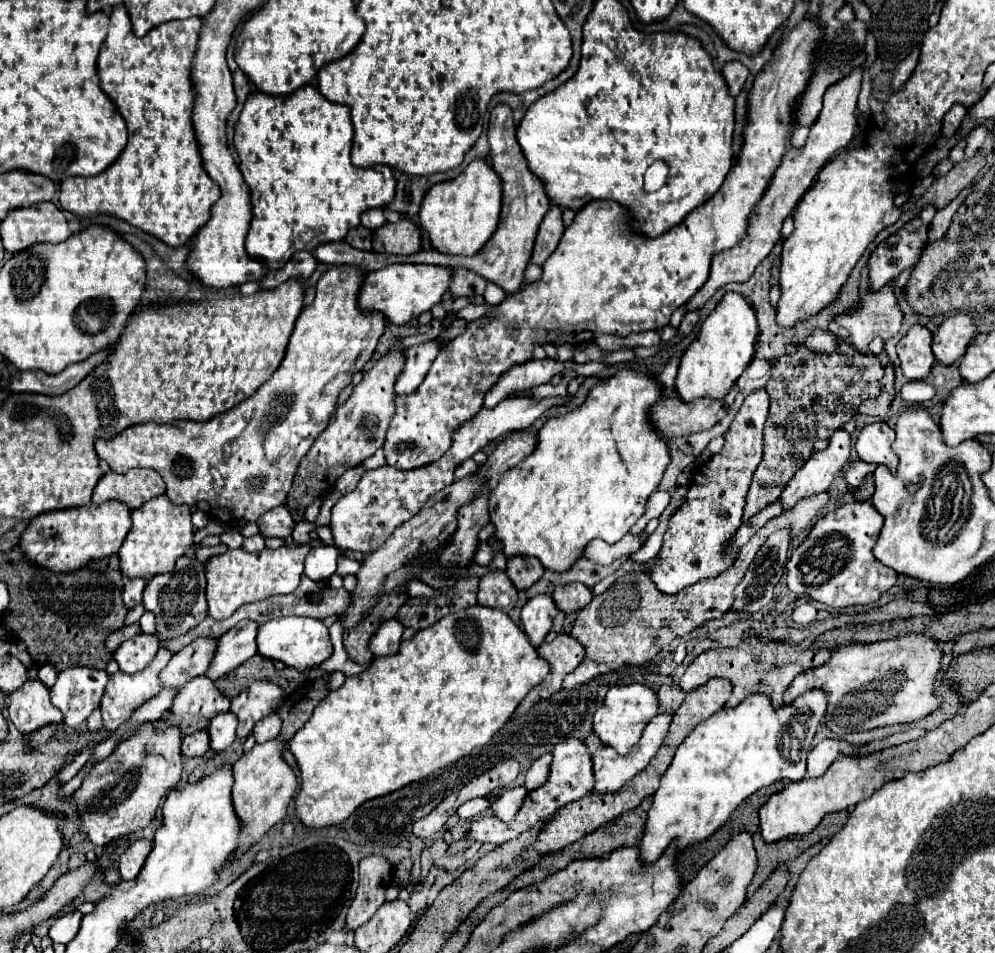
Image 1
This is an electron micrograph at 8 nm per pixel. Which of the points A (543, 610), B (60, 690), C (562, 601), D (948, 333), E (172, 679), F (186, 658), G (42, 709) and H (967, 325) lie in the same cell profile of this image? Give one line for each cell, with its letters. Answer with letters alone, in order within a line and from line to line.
A
B
C
D H
E F
G

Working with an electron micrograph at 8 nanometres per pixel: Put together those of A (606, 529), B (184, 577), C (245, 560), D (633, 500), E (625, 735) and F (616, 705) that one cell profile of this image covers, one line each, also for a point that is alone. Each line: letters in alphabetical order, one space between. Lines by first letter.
A D
B
C
E F

